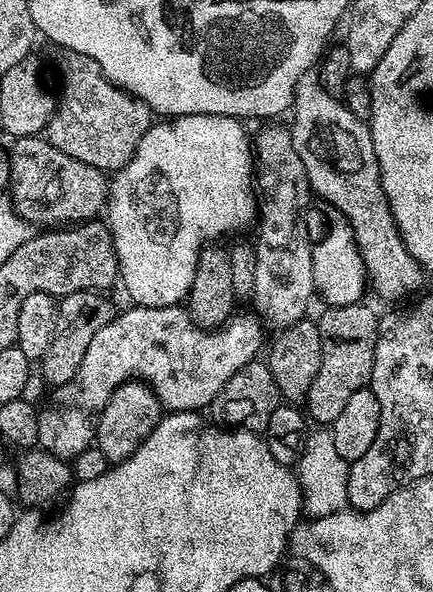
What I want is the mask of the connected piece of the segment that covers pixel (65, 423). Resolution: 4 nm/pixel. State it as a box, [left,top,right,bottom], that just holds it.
[37,304,264,461]

